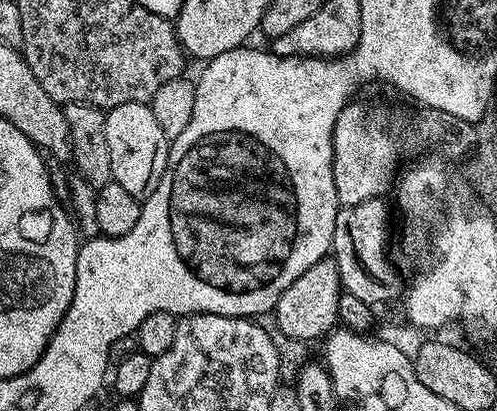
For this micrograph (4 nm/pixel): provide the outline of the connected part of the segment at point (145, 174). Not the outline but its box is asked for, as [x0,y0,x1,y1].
[105,103,171,201]

